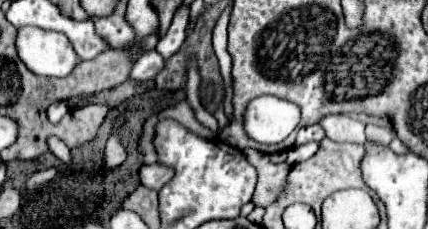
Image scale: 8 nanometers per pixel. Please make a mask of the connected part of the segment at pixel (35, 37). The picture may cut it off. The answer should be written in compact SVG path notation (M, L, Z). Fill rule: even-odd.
M38 27L18 29L16 49L24 65L36 75L66 77L80 61L64 33Z

